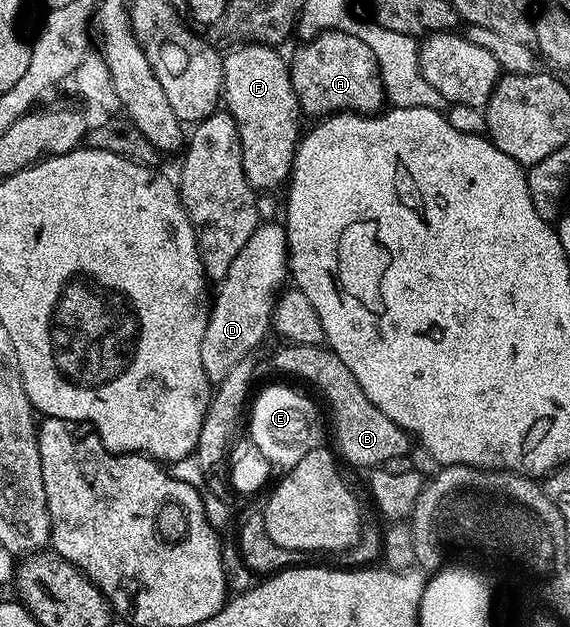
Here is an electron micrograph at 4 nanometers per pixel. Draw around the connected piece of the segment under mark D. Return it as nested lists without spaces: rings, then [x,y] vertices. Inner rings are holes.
[[[261,222],[238,252],[238,257],[230,264],[229,272],[219,280],[220,292],[215,292],[210,303],[206,333],[202,333],[202,369],[206,369],[209,384],[218,385],[226,377],[230,377],[230,369],[249,358],[252,350],[264,339],[264,334],[272,327],[272,311],[276,308],[276,300],[289,278],[288,269],[288,233],[279,222]]]

